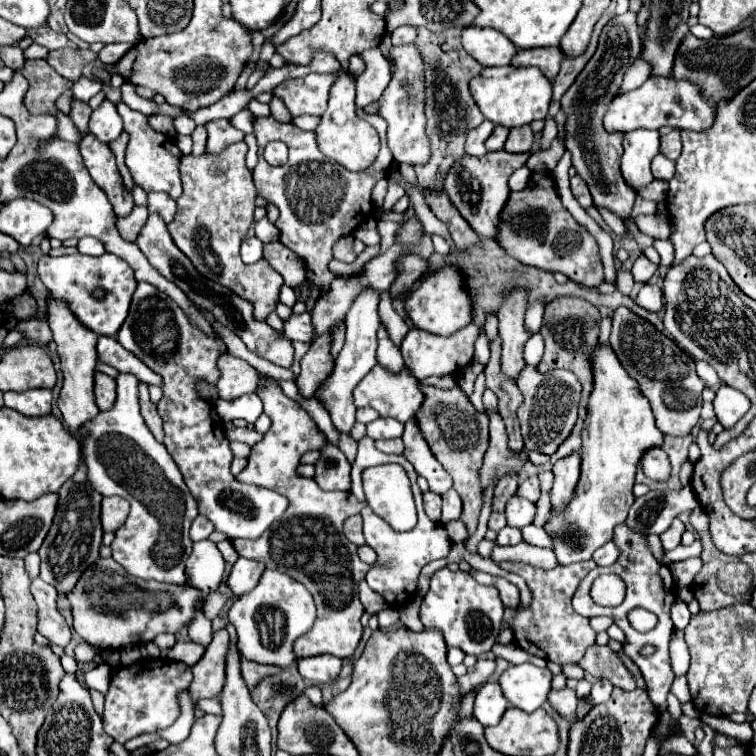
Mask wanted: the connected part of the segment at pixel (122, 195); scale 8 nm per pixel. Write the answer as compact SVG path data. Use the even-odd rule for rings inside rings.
M88 134L80 142L80 154L84 158L84 164L92 176L92 180L106 192L110 204L114 206L116 216L128 216L134 200L132 192L124 186L122 176L116 166L116 158L108 144L100 144L96 136Z

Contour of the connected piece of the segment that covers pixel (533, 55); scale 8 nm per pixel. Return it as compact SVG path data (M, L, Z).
M532 48L532 50L518 50L516 58L512 60L512 66L536 66L544 72L544 76L548 80L554 80L558 70L560 70L560 62L562 62L564 54L560 48Z

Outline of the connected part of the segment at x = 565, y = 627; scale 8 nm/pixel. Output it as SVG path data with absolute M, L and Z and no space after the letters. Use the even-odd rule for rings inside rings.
M594 560L588 562L578 562L570 566L556 566L552 570L540 570L530 564L522 562L500 562L500 568L508 572L520 574L528 588L534 592L532 604L522 610L516 610L514 620L510 622L510 628L514 630L514 642L526 650L528 654L540 656L544 660L552 660L558 664L568 664L568 662L580 662L584 656L584 650L594 644L596 632L590 628L588 618L580 616L572 608L572 596L580 584L580 580L594 568Z

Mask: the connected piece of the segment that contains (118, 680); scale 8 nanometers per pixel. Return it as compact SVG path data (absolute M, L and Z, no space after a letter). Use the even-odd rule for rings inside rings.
M144 658L130 666L120 666L112 672L110 688L104 704L104 730L120 744L136 738L144 732L154 732L168 728L180 716L178 694L188 690L192 682L192 668L184 662L162 660L162 658Z

